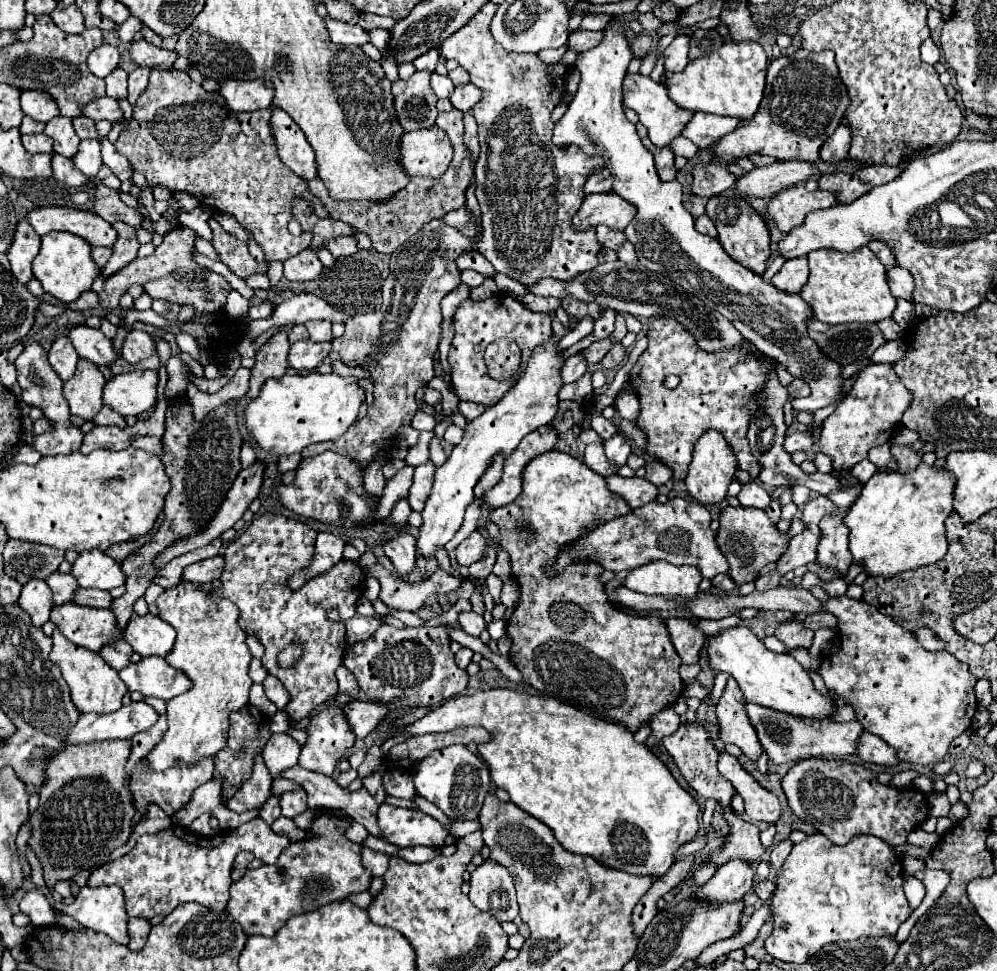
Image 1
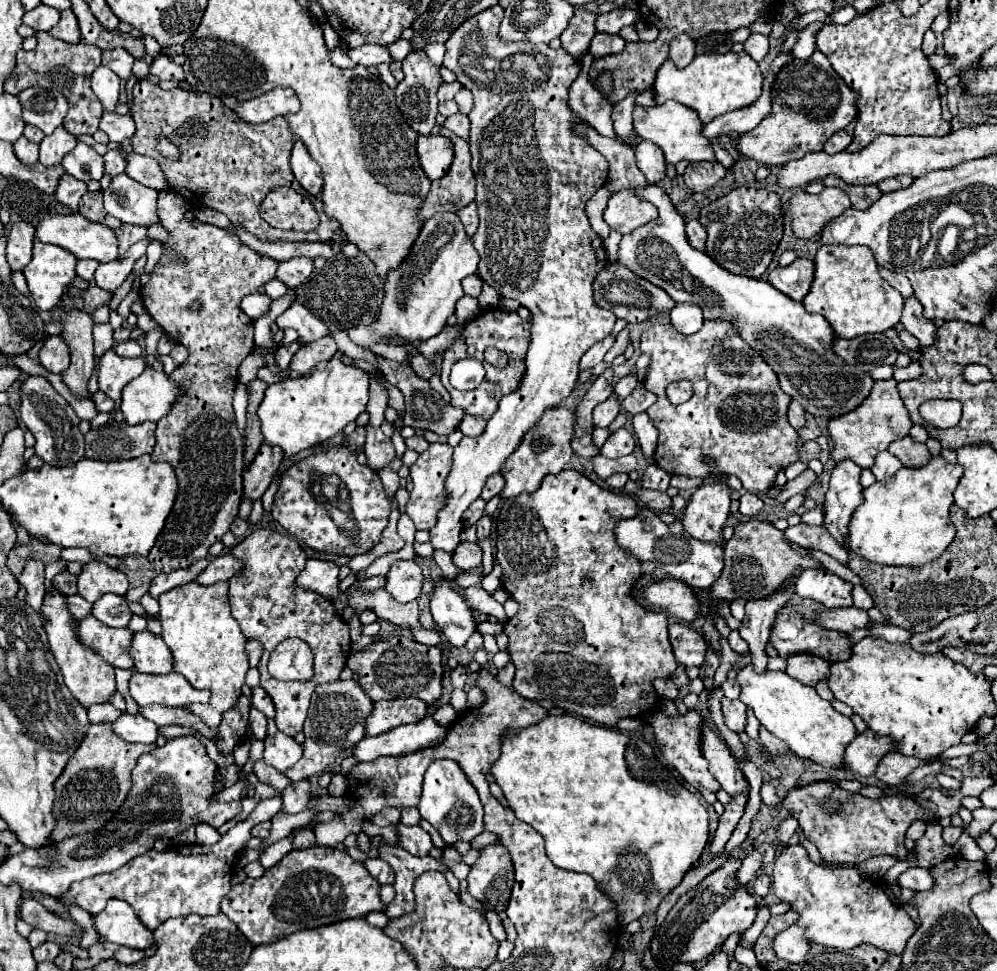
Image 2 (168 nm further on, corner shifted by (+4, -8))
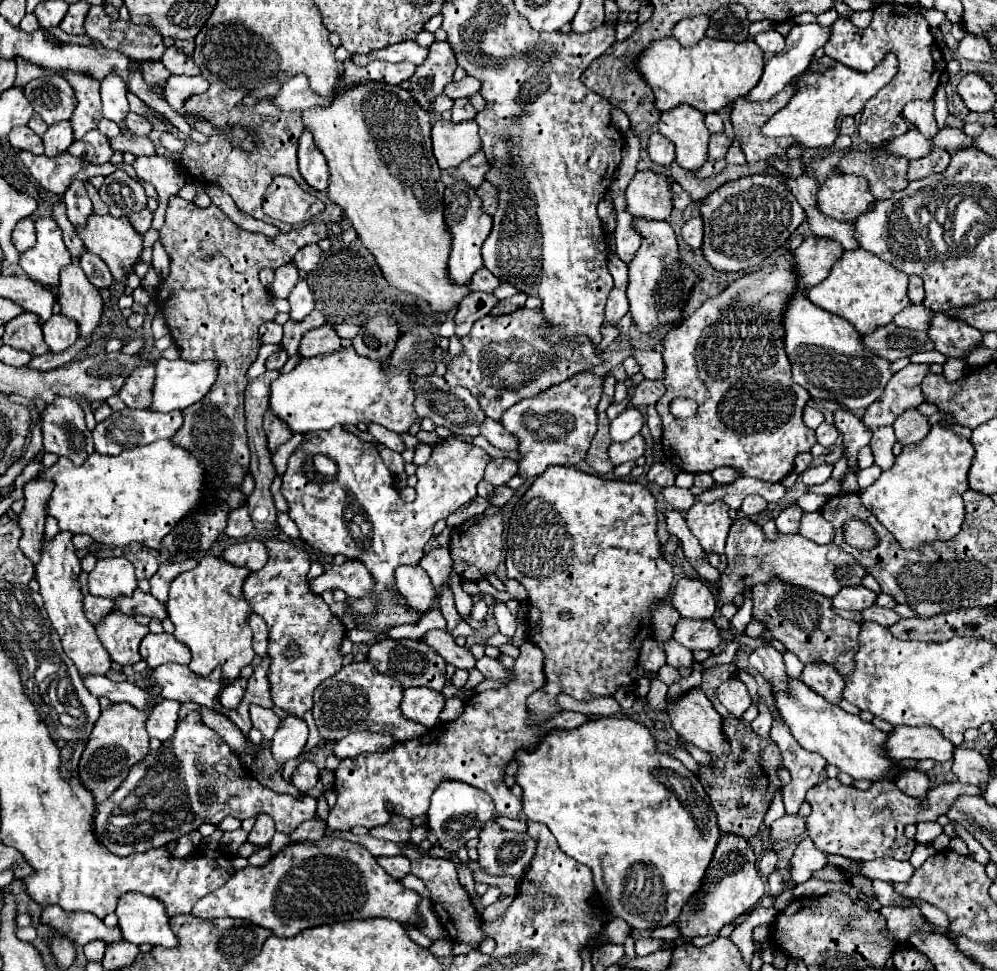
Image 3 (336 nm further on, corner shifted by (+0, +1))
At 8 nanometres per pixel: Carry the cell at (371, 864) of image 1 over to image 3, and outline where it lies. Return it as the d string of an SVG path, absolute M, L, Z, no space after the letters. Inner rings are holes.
M382 856L378 858L378 864L396 880L402 880L404 876L410 874L410 860L404 856Z

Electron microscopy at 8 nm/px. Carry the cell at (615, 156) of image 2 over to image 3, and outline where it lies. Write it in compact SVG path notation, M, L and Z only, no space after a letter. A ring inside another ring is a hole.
M674 184L674 208L678 208L678 210L684 210L688 204L692 204L692 198L680 188L680 184Z

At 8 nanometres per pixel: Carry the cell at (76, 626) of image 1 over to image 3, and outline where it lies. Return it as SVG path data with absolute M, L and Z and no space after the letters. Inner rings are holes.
M110 612L104 622L96 626L96 632L110 658L122 666L140 660L138 646L142 638L150 634L148 626L138 624L132 616L124 616L122 612Z

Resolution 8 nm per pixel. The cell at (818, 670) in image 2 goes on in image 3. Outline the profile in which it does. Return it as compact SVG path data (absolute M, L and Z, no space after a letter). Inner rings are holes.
M808 664L802 672L802 682L826 698L830 704L842 702L842 690L844 690L844 678L830 668L828 664Z

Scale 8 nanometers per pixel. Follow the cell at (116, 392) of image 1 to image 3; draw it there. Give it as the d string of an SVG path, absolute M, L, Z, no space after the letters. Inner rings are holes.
M160 358L156 362L156 384L152 390L152 410L158 412L172 412L172 410L184 410L198 400L202 400L212 384L216 382L218 372L218 360L204 360L204 362L186 362L186 360L166 360ZM174 406L174 408L172 408Z

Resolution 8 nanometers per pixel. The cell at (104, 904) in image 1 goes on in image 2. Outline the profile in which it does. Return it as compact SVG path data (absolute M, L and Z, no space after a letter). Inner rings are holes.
M110 899L104 911L92 915L92 923L100 937L116 945L148 949L154 943L152 931L138 921L138 917L132 913L132 907L122 899Z

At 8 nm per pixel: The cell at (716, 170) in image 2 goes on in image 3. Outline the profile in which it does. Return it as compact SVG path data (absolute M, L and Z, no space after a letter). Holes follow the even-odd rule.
M718 132L710 136L710 158L724 158L730 148L730 138L726 132Z

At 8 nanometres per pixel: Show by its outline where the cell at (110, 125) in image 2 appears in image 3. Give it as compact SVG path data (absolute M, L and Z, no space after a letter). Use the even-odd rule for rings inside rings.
M130 112L126 118L128 118L128 120L126 120L126 126L128 126L128 130L130 130L132 134L136 134L136 136L148 136L148 134L152 132L152 124L150 124L148 118L138 116L138 114L134 114L134 112Z

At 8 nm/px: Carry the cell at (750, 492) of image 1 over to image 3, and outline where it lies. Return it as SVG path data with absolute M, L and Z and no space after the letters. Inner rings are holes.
M746 496L740 510L742 510L746 516L756 516L756 514L766 512L766 506L768 506L768 502L766 502L762 496Z

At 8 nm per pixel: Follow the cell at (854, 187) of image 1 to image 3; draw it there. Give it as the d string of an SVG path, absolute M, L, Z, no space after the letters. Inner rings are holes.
M884 148L876 158L876 150L862 150L862 152L848 152L842 156L840 166L844 174L858 174L864 176L870 184L870 190L876 200L890 198L894 192L904 190L908 186L908 162L900 156L888 156Z

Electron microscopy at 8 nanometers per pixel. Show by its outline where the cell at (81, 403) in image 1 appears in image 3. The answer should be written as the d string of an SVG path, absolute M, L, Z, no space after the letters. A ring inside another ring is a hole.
M78 264L62 268L58 304L62 306L64 316L70 316L78 322L80 336L90 336L92 330L100 324L104 302L100 298L100 292L90 284Z

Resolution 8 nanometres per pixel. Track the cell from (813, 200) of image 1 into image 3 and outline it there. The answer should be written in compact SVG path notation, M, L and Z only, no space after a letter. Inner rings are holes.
M834 174L822 184L822 188L818 192L820 210L834 220L856 220L860 214L872 210L874 202L876 200L868 188L868 182L860 176L854 176L854 174Z

